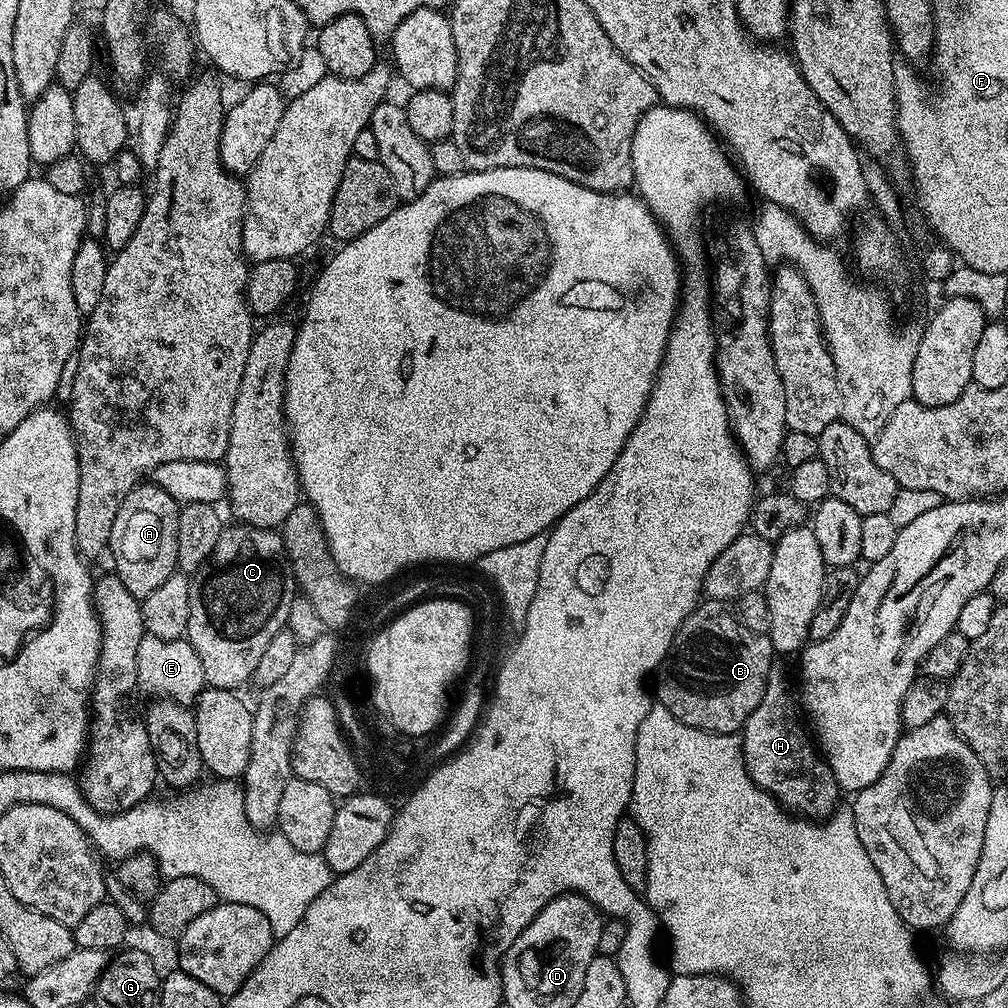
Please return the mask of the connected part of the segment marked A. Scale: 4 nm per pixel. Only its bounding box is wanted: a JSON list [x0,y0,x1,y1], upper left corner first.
[108,482,181,598]

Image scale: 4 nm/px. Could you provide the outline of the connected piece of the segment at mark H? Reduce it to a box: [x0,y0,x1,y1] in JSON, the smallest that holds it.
[742,666,842,818]

